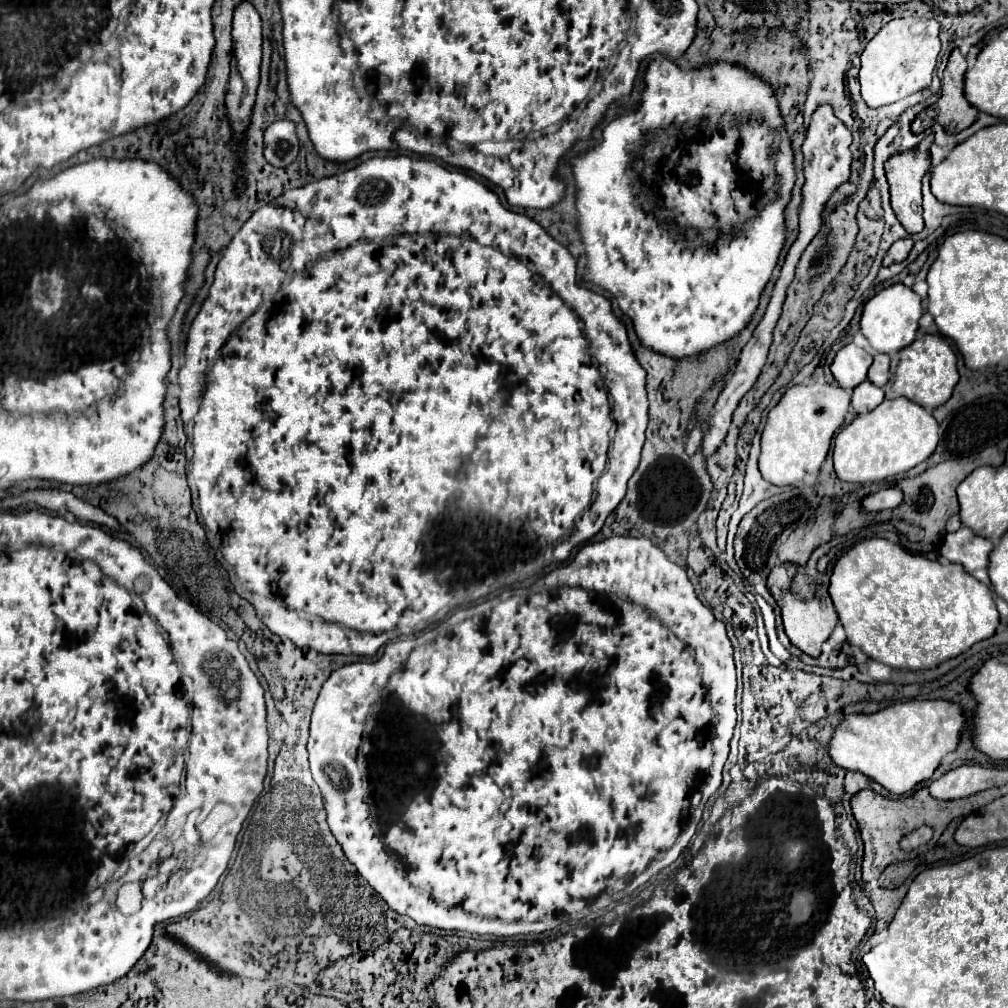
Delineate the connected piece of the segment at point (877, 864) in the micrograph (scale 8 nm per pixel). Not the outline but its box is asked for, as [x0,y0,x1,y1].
[850,786,994,882]

